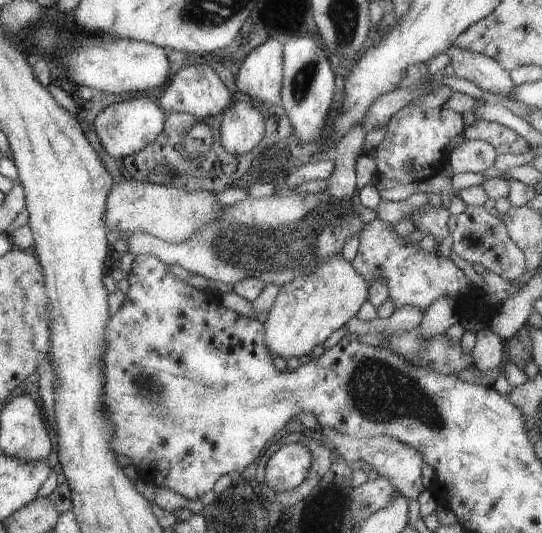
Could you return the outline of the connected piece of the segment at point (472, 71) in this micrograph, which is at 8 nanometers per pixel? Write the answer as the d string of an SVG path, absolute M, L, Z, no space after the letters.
M454 44L445 50L445 53L451 58L450 64L453 66L454 76L470 80L483 92L491 92L515 102L513 88L516 84L509 71L505 70L499 62L485 54L461 50Z

